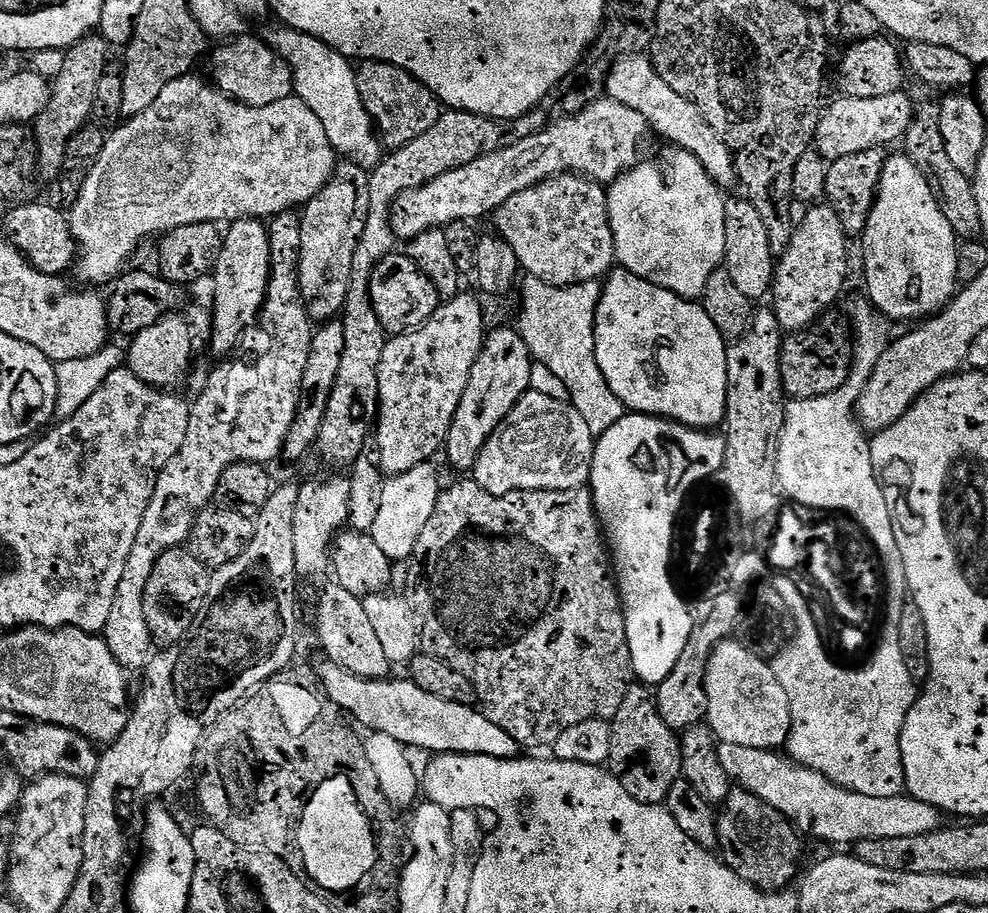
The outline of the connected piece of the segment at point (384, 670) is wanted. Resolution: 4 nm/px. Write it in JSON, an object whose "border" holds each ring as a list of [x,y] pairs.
{"border":[[[335,582],[329,584],[323,590],[316,610],[318,636],[326,652],[325,657],[350,670],[355,676],[368,680],[387,679],[391,675],[392,665],[367,617],[363,599]]]}

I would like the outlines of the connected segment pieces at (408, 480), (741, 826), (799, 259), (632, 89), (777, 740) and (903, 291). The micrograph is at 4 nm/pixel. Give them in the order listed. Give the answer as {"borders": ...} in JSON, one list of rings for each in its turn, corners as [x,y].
{"borders":[[[[435,463],[419,464],[414,470],[406,470],[397,476],[388,476],[386,490],[382,493],[382,507],[378,519],[374,522],[370,533],[374,542],[382,549],[382,554],[393,562],[399,562],[413,555],[418,546],[418,538],[422,538],[422,530],[426,530],[426,522],[430,522],[430,514],[434,514],[434,506],[442,491],[440,476],[436,473]]],[[[733,787],[719,809],[716,825],[722,859],[734,874],[738,874],[738,878],[763,892],[783,892],[796,875],[796,879],[801,875],[800,859],[804,856],[804,848],[800,845],[801,833],[792,821],[774,810],[774,806],[762,802],[762,798],[750,794],[745,788]]],[[[824,202],[809,207],[802,226],[793,228],[790,246],[784,251],[783,256],[779,257],[776,265],[770,293],[771,311],[775,312],[785,333],[801,332],[803,328],[817,323],[831,309],[828,307],[839,298],[840,291],[848,280],[848,244],[850,244],[850,237],[842,230],[842,222],[838,222],[838,214]]],[[[634,54],[617,60],[608,73],[605,93],[609,99],[620,102],[637,111],[638,114],[642,114],[655,135],[657,133],[674,143],[671,145],[694,154],[694,158],[698,158],[698,162],[702,162],[706,174],[710,174],[712,181],[721,190],[737,187],[736,157],[733,156],[732,151],[702,118],[698,108],[663,81],[649,57]]],[[[736,638],[725,640],[716,647],[710,658],[704,685],[708,699],[706,724],[713,728],[709,729],[717,741],[773,750],[787,745],[792,732],[790,698],[786,698],[782,682],[778,682],[771,663],[763,655],[755,656]]],[[[899,154],[899,156],[889,155],[887,159],[885,159],[884,173],[880,179],[880,189],[876,192],[876,201],[872,207],[870,222],[864,231],[862,243],[864,243],[864,284],[868,287],[868,293],[866,293],[866,296],[872,307],[875,308],[881,316],[892,322],[895,322],[895,320],[916,320],[912,322],[923,322],[935,316],[936,313],[943,312],[944,309],[952,303],[958,291],[958,283],[956,284],[956,279],[958,279],[959,276],[962,276],[962,269],[960,266],[960,254],[962,248],[958,243],[954,230],[951,229],[950,223],[946,220],[945,215],[942,214],[942,210],[939,209],[936,196],[931,192],[930,186],[927,185],[926,178],[909,156],[905,154]]]]}

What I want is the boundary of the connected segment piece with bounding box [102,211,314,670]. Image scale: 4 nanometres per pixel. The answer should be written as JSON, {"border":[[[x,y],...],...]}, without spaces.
{"border":[[[291,211],[271,217],[268,237],[272,274],[268,296],[264,299],[262,324],[268,327],[272,337],[268,340],[268,349],[253,364],[244,360],[228,360],[218,365],[209,374],[200,397],[191,401],[186,442],[182,442],[182,450],[178,450],[178,454],[174,454],[172,461],[160,472],[150,506],[146,506],[146,514],[142,516],[138,538],[134,538],[130,562],[126,562],[126,574],[122,574],[122,582],[118,584],[110,622],[102,633],[114,658],[126,670],[147,669],[154,652],[144,595],[160,556],[166,554],[166,550],[181,547],[191,537],[200,512],[217,499],[220,479],[230,465],[250,462],[268,466],[275,456],[283,453],[290,426],[300,408],[314,331],[314,321],[300,292],[300,216]]]}

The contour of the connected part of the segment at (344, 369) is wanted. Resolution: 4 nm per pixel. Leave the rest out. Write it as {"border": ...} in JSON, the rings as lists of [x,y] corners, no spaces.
{"border":[[[455,110],[441,111],[438,122],[426,130],[426,134],[418,134],[410,142],[406,142],[401,148],[389,151],[380,161],[380,165],[371,169],[368,177],[370,186],[370,210],[366,230],[362,230],[362,238],[358,242],[358,250],[354,252],[354,266],[350,270],[350,286],[346,294],[342,319],[346,330],[346,350],[342,350],[342,367],[338,370],[338,382],[334,382],[334,394],[330,394],[330,406],[326,406],[326,418],[322,421],[322,430],[316,440],[316,448],[332,464],[355,464],[359,456],[365,455],[364,443],[369,443],[370,429],[375,425],[380,411],[380,383],[378,382],[378,366],[382,362],[382,350],[386,343],[386,333],[382,322],[378,320],[378,314],[374,308],[374,302],[370,296],[372,275],[382,258],[393,255],[397,251],[398,238],[392,229],[392,203],[406,190],[414,190],[426,182],[434,182],[442,174],[450,170],[458,170],[458,166],[466,166],[486,154],[496,152],[499,148],[510,146],[514,141],[527,136],[533,136],[543,128],[547,128],[550,117],[544,110],[533,110],[524,116],[519,116],[514,122],[514,127],[499,120],[491,120],[478,114],[458,112]]]}

